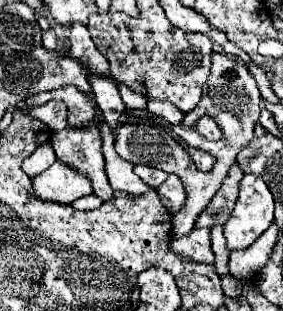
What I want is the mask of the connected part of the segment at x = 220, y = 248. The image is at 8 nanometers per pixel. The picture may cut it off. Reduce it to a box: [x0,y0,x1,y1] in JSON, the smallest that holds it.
[210,224,228,274]

